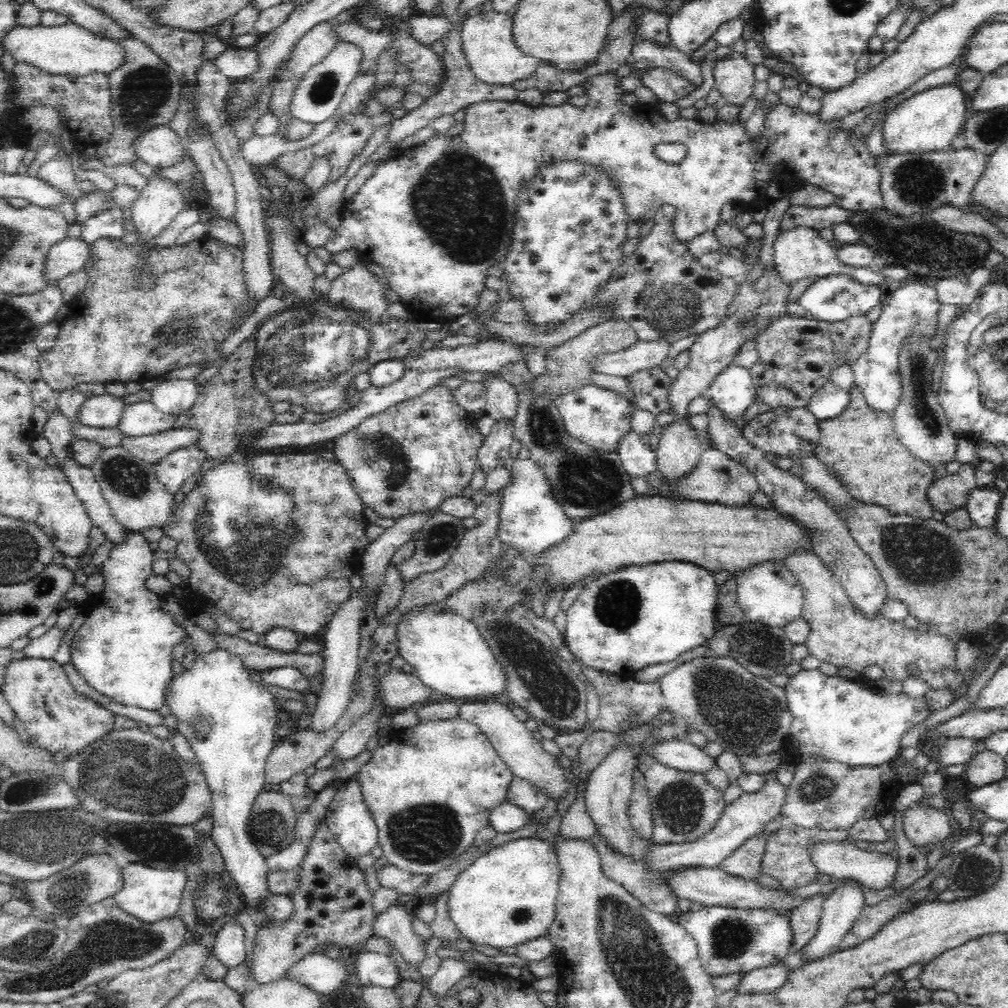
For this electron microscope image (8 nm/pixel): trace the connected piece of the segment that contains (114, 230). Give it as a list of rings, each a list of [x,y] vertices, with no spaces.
[[[116,206],[89,216],[85,221],[81,222],[81,237],[90,244],[100,237],[120,239],[126,233],[123,209]]]

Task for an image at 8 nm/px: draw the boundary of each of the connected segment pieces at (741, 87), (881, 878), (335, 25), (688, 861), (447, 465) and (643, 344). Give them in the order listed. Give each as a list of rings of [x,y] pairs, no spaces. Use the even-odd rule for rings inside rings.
[[[730,52],[713,66],[715,78],[714,93],[722,96],[726,104],[741,107],[752,97],[754,86],[754,65],[744,53]]]
[[[845,842],[815,845],[811,849],[811,858],[818,872],[828,874],[833,880],[852,878],[872,890],[886,890],[892,886],[892,878],[898,870],[899,860],[882,852],[865,852]]]
[[[331,19],[329,25],[335,32],[337,40],[351,42],[362,49],[364,58],[360,62],[358,71],[374,69],[378,55],[382,50],[386,50],[386,46],[392,42],[392,35],[388,31],[370,31],[356,25],[354,21],[340,23],[337,19]]]
[[[775,772],[767,773],[765,776],[765,786],[757,792],[744,793],[740,798],[734,800],[727,808],[722,812],[718,823],[715,828],[704,838],[695,841],[694,843],[683,844],[655,844],[648,839],[648,848],[646,856],[637,860],[633,856],[627,856],[621,852],[615,852],[609,844],[607,844],[607,838],[602,833],[594,833],[589,836],[590,844],[598,851],[600,856],[600,867],[602,875],[606,879],[612,880],[614,883],[619,884],[622,888],[628,891],[638,902],[642,903],[644,908],[650,910],[652,913],[663,915],[668,917],[669,915],[678,912],[677,903],[679,898],[676,893],[672,891],[672,887],[669,884],[669,877],[677,871],[686,871],[686,868],[716,868],[721,863],[726,861],[742,844],[746,843],[751,836],[760,833],[765,830],[766,825],[773,821],[778,814],[781,814],[782,806],[785,804],[786,788],[777,780]]]
[[[437,385],[366,418],[334,442],[337,462],[346,469],[363,506],[372,508],[382,518],[398,520],[412,513],[433,510],[443,500],[462,495],[476,472],[477,455],[484,438],[476,428],[475,418],[456,403],[454,391]]]
[[[638,340],[626,350],[598,355],[590,362],[592,371],[610,376],[628,377],[636,372],[656,368],[668,357],[672,343],[664,340]]]

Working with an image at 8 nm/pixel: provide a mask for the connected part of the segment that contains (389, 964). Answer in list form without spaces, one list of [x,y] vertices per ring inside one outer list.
[[[359,950],[354,974],[362,986],[378,985],[394,989],[402,980],[399,969],[390,956],[368,950]]]

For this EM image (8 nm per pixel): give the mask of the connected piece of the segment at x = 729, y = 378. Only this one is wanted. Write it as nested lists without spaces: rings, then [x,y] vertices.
[[[734,364],[730,365],[733,367],[716,376],[706,395],[711,400],[711,404],[734,425],[734,420],[752,406],[756,389],[750,370]]]

